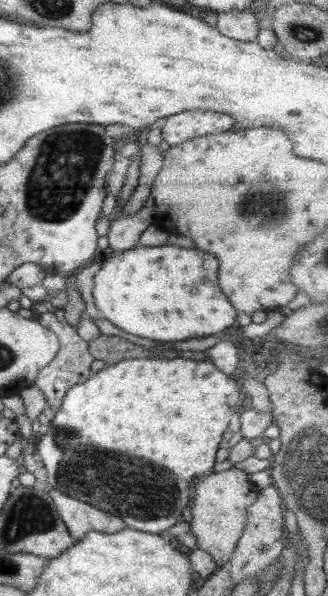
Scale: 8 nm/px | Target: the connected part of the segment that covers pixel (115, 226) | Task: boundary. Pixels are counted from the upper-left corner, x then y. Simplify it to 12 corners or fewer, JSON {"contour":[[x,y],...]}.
{"contour":[[154,200],[137,214],[119,215],[107,234],[116,252],[135,247],[154,224]]}

